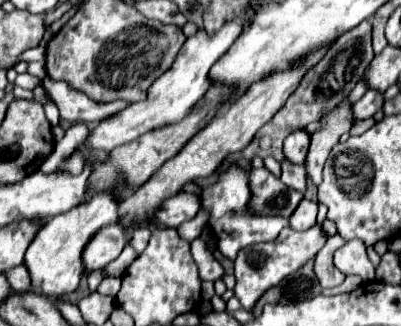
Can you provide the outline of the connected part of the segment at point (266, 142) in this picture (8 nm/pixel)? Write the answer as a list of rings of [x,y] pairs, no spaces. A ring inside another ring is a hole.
[[[364,20],[364,24],[358,24],[356,28],[352,28],[352,32],[346,32],[344,36],[340,36],[332,48],[326,52],[324,60],[320,60],[320,64],[316,64],[300,82],[300,86],[292,92],[292,96],[286,100],[286,104],[274,114],[274,118],[270,122],[266,122],[266,126],[262,126],[254,140],[238,154],[230,154],[224,164],[220,166],[220,170],[228,168],[228,164],[232,160],[240,160],[240,164],[248,164],[252,160],[252,156],[272,156],[278,162],[284,160],[282,154],[282,142],[288,136],[288,132],[296,130],[296,128],[304,128],[310,122],[320,120],[322,116],[326,116],[328,112],[332,112],[336,106],[342,104],[342,100],[352,92],[352,88],[358,84],[360,76],[364,74],[364,68],[368,66],[368,60],[372,60],[374,52],[372,52],[372,24],[368,20]]]

